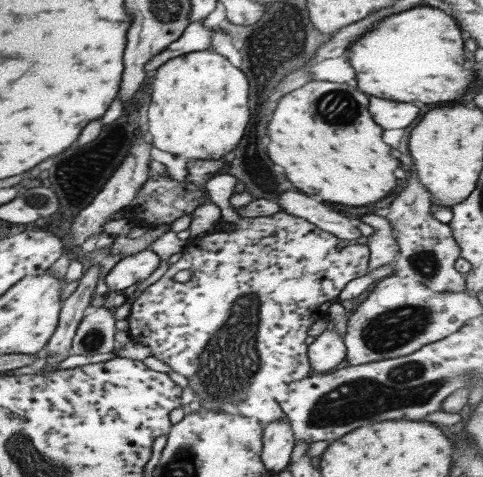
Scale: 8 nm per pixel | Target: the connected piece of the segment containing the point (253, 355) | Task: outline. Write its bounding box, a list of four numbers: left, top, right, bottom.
[126,211,371,412]

